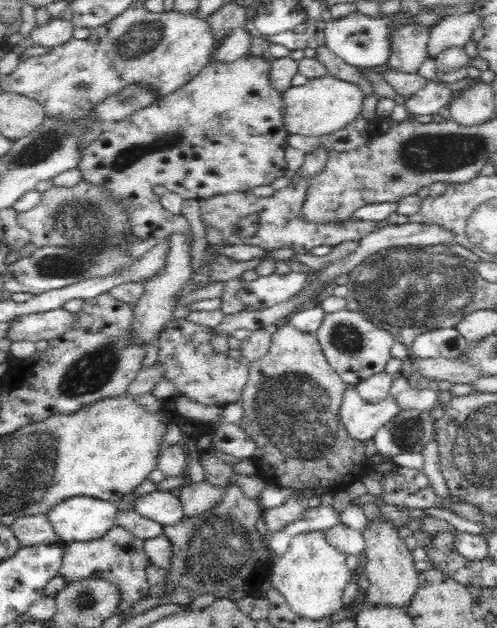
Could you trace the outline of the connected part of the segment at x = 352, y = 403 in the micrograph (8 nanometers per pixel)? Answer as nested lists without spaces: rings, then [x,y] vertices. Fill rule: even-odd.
[[[348,387],[344,392],[339,413],[341,422],[353,440],[370,442],[377,430],[390,422],[401,409],[404,408],[398,406],[390,394],[380,402],[370,404],[364,402],[354,387]]]

